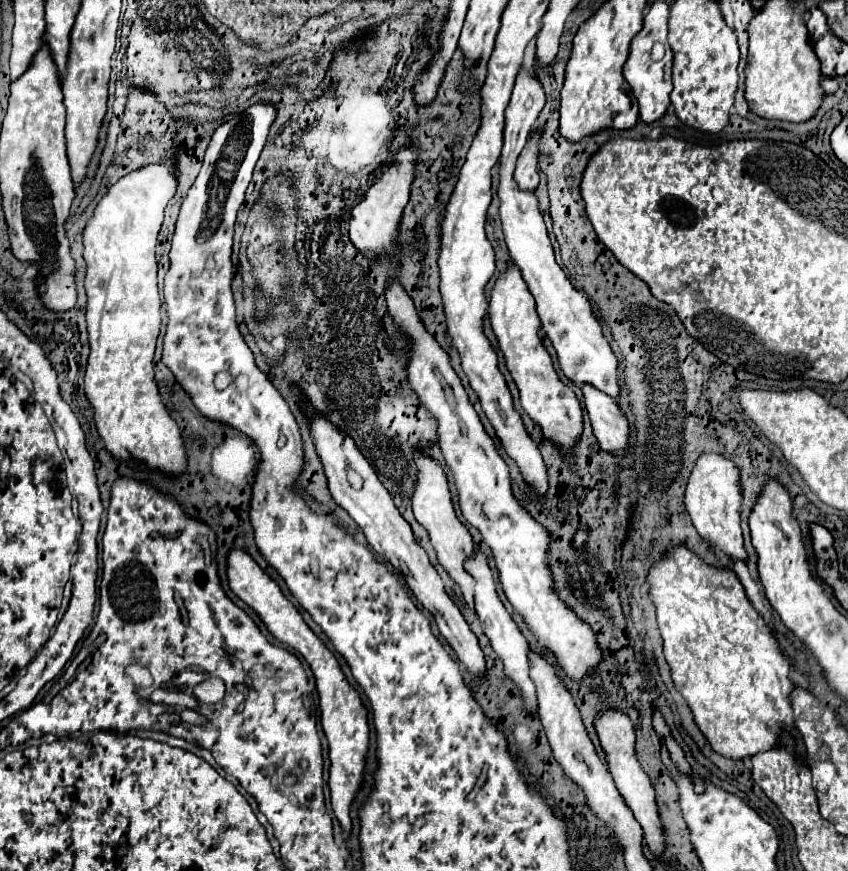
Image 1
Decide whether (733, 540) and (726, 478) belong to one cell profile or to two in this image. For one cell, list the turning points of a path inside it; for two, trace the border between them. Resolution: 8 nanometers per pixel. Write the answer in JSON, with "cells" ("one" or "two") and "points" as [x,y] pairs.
{"cells":"one","points":[[730,509]]}

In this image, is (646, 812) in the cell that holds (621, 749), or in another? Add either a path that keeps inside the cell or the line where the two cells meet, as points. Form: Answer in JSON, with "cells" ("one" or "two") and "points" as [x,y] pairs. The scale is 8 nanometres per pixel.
{"cells":"one","points":[[628,781]]}

